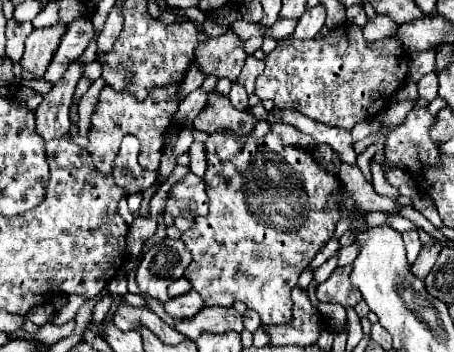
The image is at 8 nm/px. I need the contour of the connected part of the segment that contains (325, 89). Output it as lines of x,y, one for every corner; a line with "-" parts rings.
345,22
337,28
331,28
329,34
317,36
313,40
305,40
305,42
297,42
293,38
281,40
279,46
271,54
267,54
265,72
257,78
255,92
259,100
267,100
267,98
273,100
275,108
279,110
297,110
315,122
351,130
357,122
375,116
393,98
399,84
407,78
407,64
403,56
407,54
405,50
401,50
401,42
397,42
397,38
389,36
383,40
367,42
363,38
361,26
353,22

